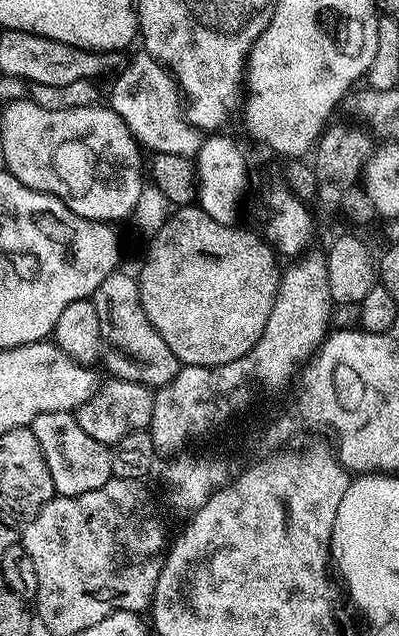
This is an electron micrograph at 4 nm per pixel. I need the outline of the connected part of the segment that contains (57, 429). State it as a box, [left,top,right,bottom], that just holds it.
[29,412,113,495]

